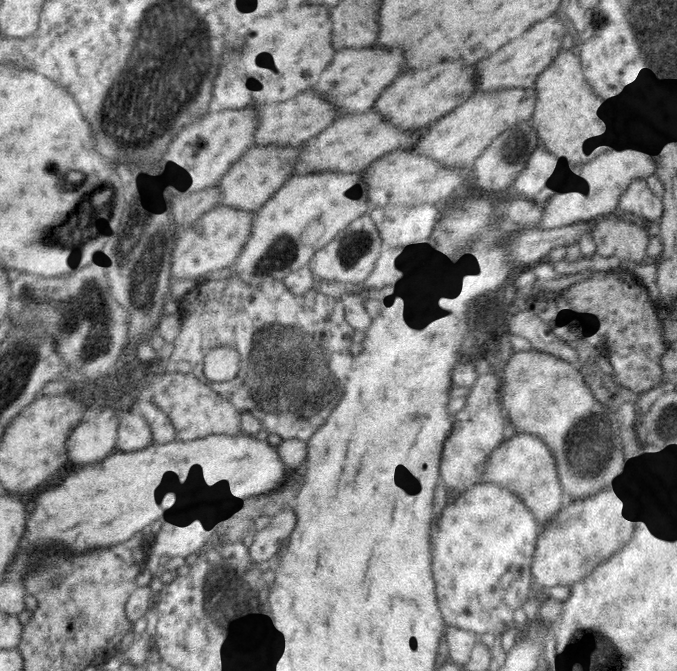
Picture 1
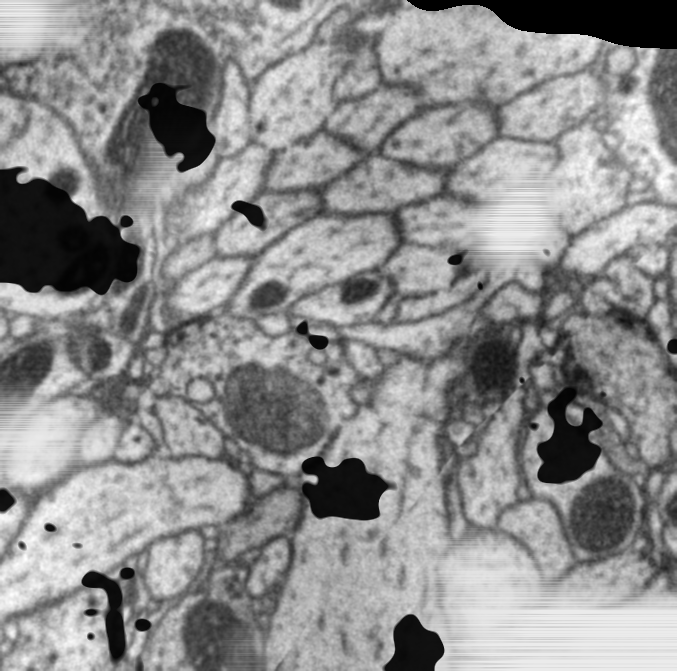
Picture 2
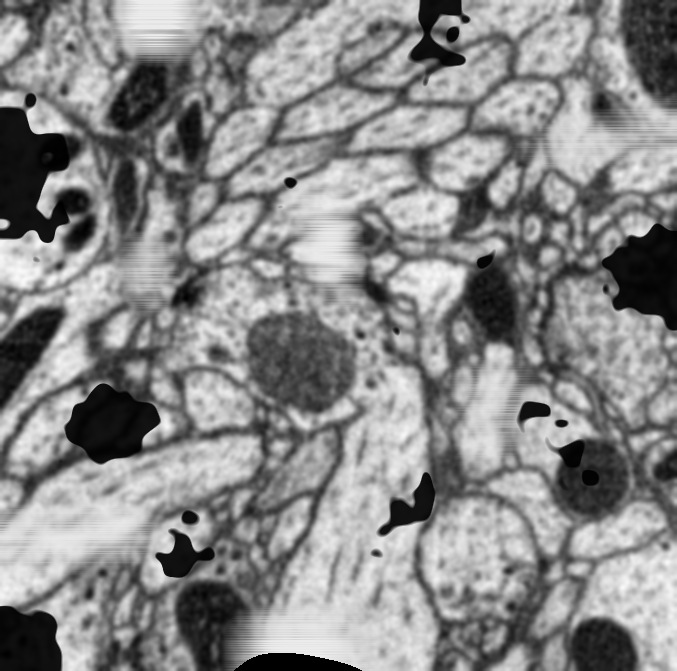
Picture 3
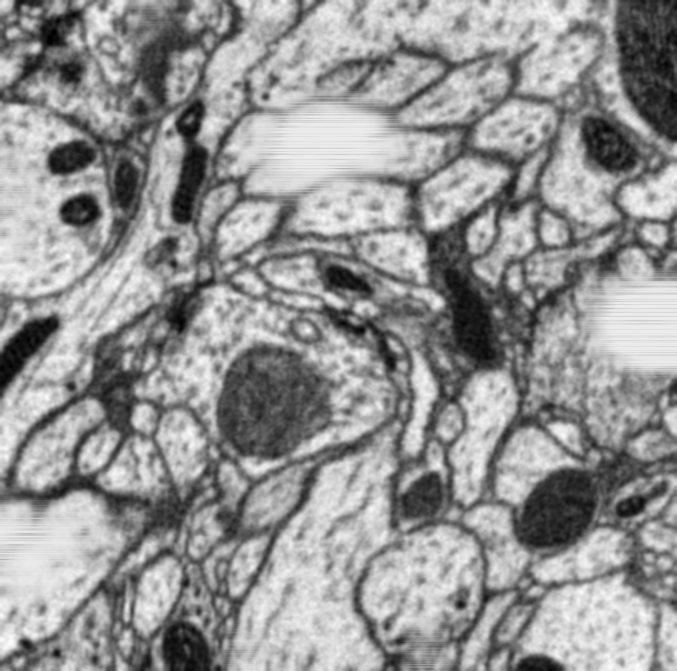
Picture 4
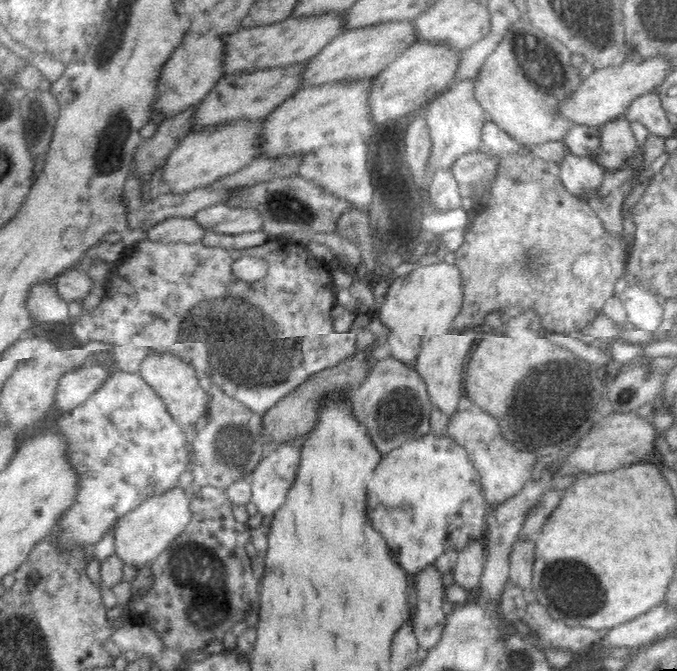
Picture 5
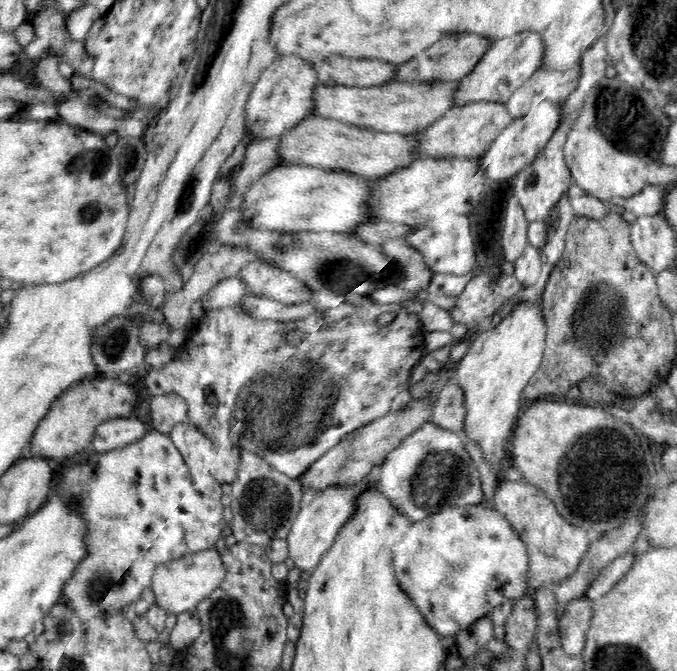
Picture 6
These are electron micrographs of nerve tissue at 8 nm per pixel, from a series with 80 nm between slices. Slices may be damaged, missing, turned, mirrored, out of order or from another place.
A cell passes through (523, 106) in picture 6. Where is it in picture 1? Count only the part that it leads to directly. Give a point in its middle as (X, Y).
(460, 138)

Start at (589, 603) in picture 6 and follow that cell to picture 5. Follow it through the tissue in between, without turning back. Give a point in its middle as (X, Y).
(522, 560)

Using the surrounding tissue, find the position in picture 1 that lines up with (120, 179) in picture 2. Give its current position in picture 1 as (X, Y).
(121, 127)

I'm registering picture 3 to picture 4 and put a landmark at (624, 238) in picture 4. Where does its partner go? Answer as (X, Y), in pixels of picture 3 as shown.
(628, 210)

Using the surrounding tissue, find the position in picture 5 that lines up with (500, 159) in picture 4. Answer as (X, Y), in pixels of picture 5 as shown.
(431, 60)

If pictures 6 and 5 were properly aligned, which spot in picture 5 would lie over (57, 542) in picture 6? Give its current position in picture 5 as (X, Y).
(25, 497)

